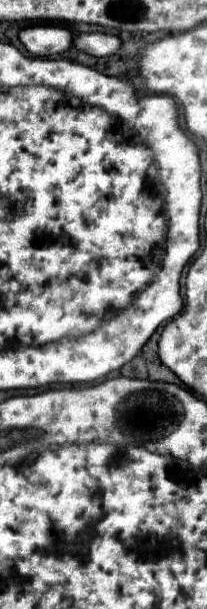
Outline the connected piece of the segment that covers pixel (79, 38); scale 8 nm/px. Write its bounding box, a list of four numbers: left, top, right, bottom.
[74,31,120,57]

